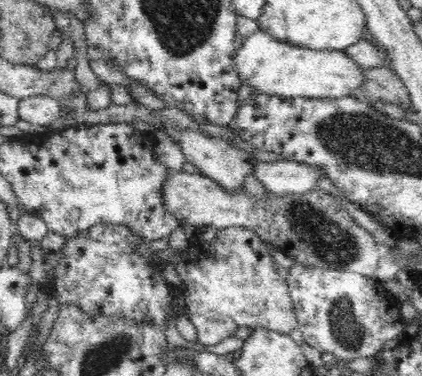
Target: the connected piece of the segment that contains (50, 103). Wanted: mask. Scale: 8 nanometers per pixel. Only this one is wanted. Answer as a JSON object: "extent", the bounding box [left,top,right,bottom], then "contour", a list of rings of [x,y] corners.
{"extent":[18,96,61,126],"contour":[[[49,96],[24,97],[19,100],[18,117],[38,126],[49,126],[60,116],[61,103]]]}

